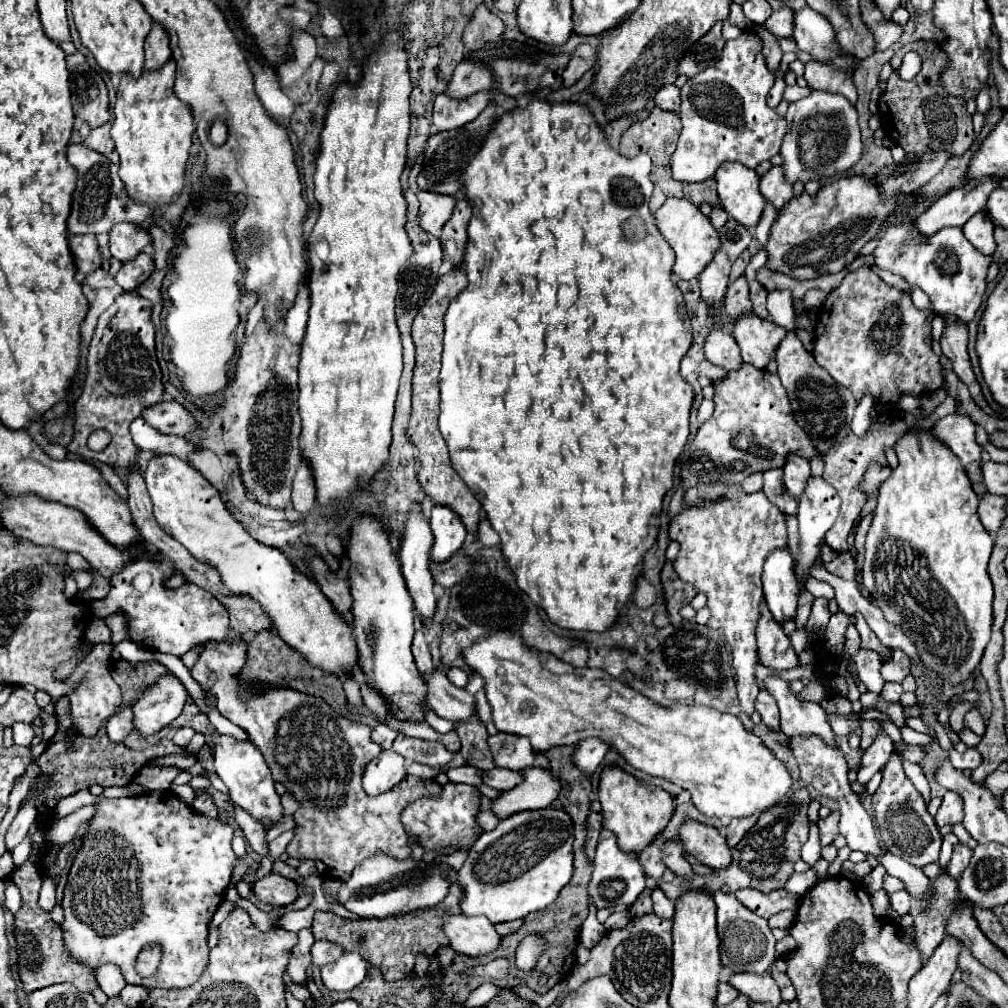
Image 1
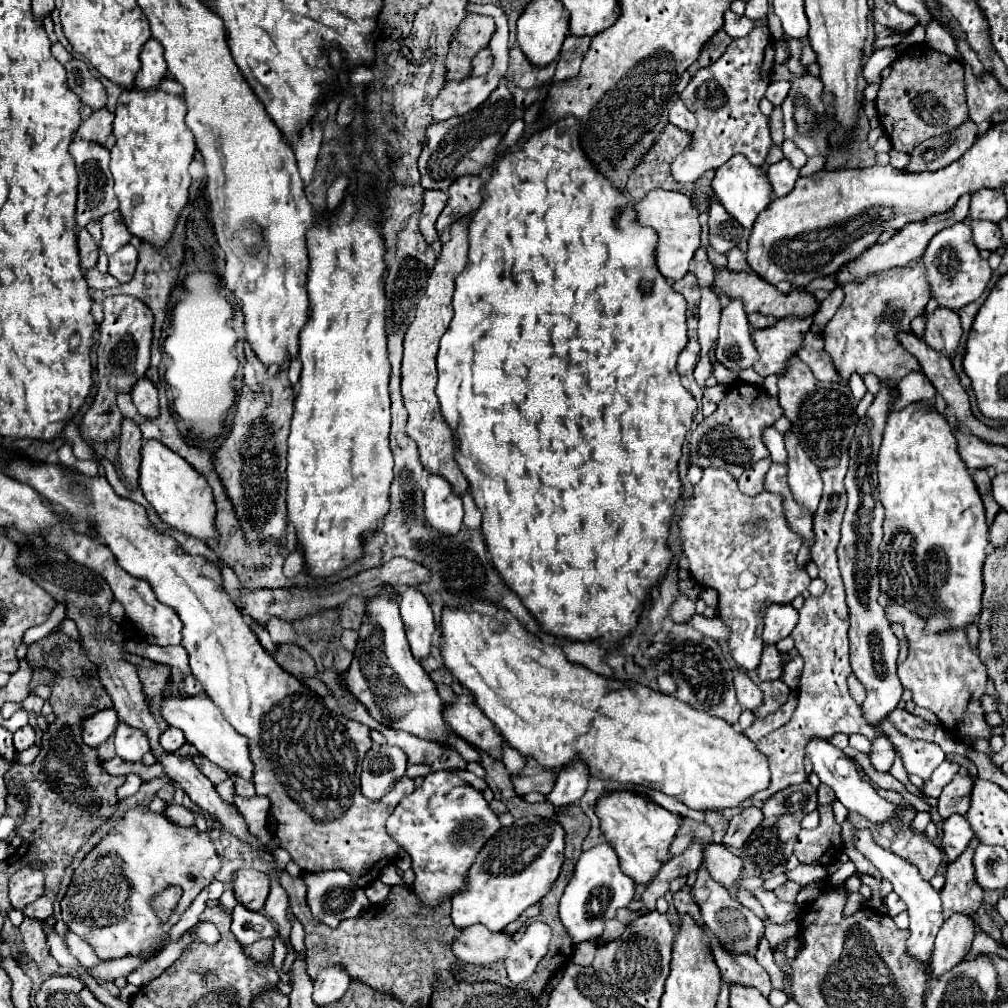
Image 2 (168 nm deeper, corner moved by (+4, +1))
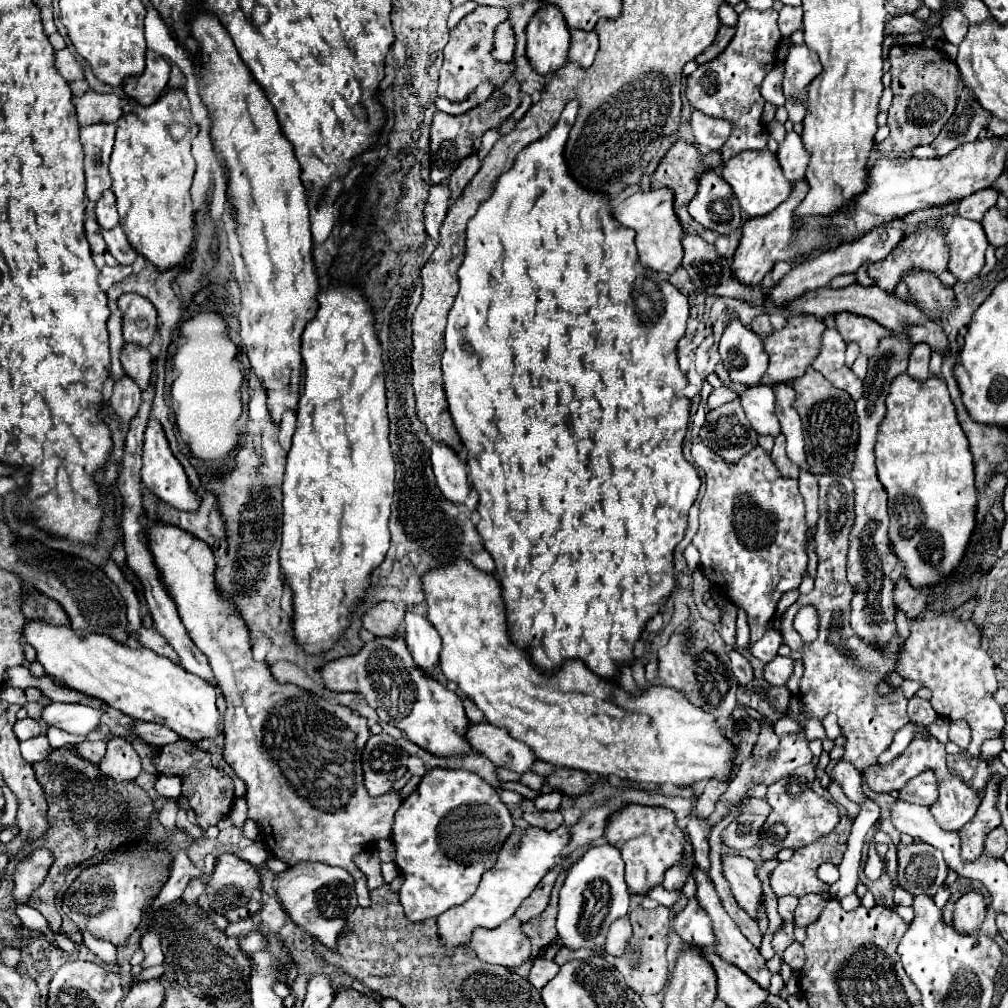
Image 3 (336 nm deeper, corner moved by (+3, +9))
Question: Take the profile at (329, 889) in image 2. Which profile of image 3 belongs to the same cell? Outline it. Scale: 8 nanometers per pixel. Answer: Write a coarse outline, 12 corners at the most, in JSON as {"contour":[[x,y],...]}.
{"contour":[[299,862],[273,890],[293,924],[331,950],[357,908],[349,872]]}

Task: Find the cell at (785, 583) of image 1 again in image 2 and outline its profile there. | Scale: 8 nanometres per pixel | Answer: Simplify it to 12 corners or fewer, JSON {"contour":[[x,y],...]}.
{"contour":[[772,604],[764,616],[764,644],[794,630],[798,610]]}

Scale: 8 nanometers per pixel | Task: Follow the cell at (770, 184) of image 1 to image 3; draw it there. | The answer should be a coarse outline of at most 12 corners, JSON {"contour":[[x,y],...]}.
{"contour":[[795,130],[779,144],[777,158],[791,182],[803,178],[809,154]]}

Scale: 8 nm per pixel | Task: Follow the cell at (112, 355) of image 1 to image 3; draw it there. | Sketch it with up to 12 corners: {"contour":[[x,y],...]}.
{"contour":[[123,294],[123,338],[149,346],[157,320],[153,304]]}

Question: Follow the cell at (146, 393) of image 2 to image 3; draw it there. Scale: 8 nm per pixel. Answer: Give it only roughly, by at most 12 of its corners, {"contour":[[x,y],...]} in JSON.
{"contour":[[123,344],[121,366],[143,390],[153,356],[139,344]]}

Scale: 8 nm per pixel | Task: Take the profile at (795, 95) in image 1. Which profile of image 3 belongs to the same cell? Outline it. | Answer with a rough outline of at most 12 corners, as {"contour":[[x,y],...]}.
{"contour":[[775,66],[761,86],[765,102],[785,104],[781,84],[783,68]]}

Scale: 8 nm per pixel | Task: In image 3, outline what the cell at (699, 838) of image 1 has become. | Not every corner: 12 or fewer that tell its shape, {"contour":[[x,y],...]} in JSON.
{"contour":[[725,856],[737,904],[757,918],[763,886],[745,856]]}

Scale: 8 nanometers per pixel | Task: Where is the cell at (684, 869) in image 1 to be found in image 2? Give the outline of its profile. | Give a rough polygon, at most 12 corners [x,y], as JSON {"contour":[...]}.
{"contour":[[684,884],[674,894],[674,906],[680,914],[692,914],[702,924],[698,904],[690,896],[692,888]]}

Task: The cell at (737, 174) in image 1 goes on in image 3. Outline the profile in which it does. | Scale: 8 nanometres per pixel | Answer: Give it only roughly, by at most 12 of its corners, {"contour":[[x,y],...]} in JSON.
{"contour":[[769,150],[725,162],[741,210],[765,216],[789,198],[793,182]]}

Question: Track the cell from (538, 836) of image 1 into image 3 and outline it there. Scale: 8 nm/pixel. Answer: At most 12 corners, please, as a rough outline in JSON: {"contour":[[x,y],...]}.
{"contour":[[515,828],[477,892],[437,918],[439,942],[509,920],[571,842]]}

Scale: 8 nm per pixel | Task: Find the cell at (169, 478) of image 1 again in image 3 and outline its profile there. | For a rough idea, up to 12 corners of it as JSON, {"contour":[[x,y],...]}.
{"contour":[[149,420],[141,478],[179,510],[195,510],[183,466],[157,420]]}

